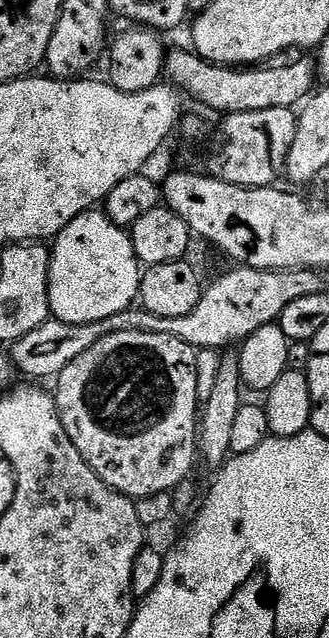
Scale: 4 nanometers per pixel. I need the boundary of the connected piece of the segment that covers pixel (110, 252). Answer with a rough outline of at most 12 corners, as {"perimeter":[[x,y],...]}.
{"perimeter":[[81,214],[51,246],[50,315],[91,324],[138,301],[132,237]]}

